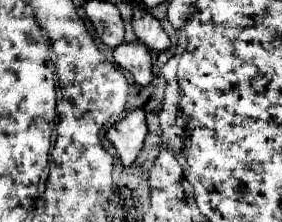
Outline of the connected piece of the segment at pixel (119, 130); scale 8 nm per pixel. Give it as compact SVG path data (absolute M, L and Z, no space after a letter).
M142 109L130 111L122 121L114 123L106 133L106 137L112 141L114 149L118 151L118 157L124 167L134 163L134 159L142 151L142 143L144 143L146 135L148 135L148 127L146 127Z

